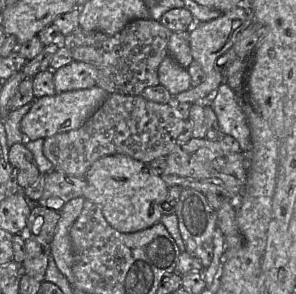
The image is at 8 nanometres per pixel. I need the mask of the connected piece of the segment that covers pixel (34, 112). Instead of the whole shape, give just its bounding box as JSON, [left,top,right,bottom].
[21,86,109,141]

